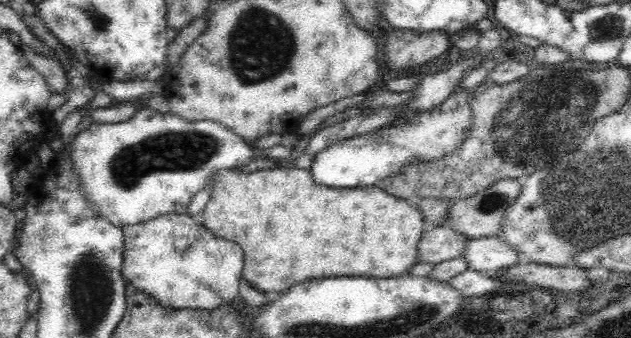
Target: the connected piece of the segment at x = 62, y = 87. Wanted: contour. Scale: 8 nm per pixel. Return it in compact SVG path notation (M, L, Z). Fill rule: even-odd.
M21 43L19 48L28 58L29 62L44 76L52 93L63 93L68 95L69 80L66 71L58 62L47 58L45 55L36 53L29 45Z

